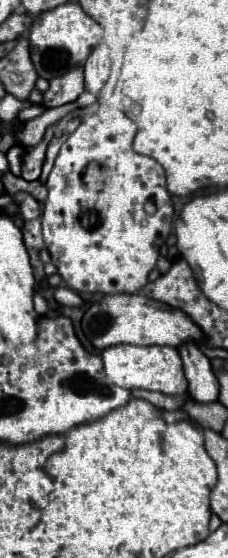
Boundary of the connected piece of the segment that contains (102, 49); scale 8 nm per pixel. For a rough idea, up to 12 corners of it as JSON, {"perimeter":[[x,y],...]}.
{"perimeter":[[103,42],[85,62],[85,88],[99,92],[111,70]]}

